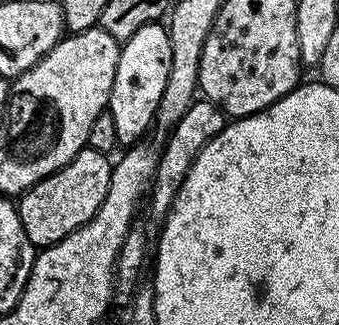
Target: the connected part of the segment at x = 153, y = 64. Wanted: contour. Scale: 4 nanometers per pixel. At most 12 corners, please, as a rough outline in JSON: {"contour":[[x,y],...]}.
{"contour":[[171,33],[122,40],[109,104],[120,144],[155,123]]}

